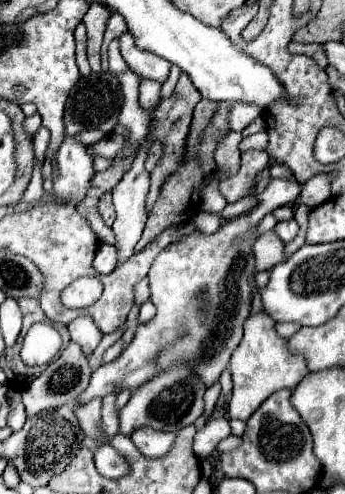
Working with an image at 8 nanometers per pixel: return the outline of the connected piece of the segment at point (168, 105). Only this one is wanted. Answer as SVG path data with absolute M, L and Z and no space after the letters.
M181 73L179 81L177 81L177 87L173 91L173 95L169 99L163 99L159 103L159 107L155 109L153 113L153 119L149 123L149 137L153 137L155 141L159 141L163 145L163 157L157 165L157 169L151 173L151 193L147 197L147 211L153 207L157 195L159 195L159 187L161 183L165 181L165 177L169 173L173 173L177 167L179 167L179 161L181 161L181 155L183 155L183 145L185 145L185 137L187 137L187 129L189 129L189 123L191 123L191 117L193 117L193 109L195 105L199 103L201 95L199 91L193 87L191 79L187 73Z

